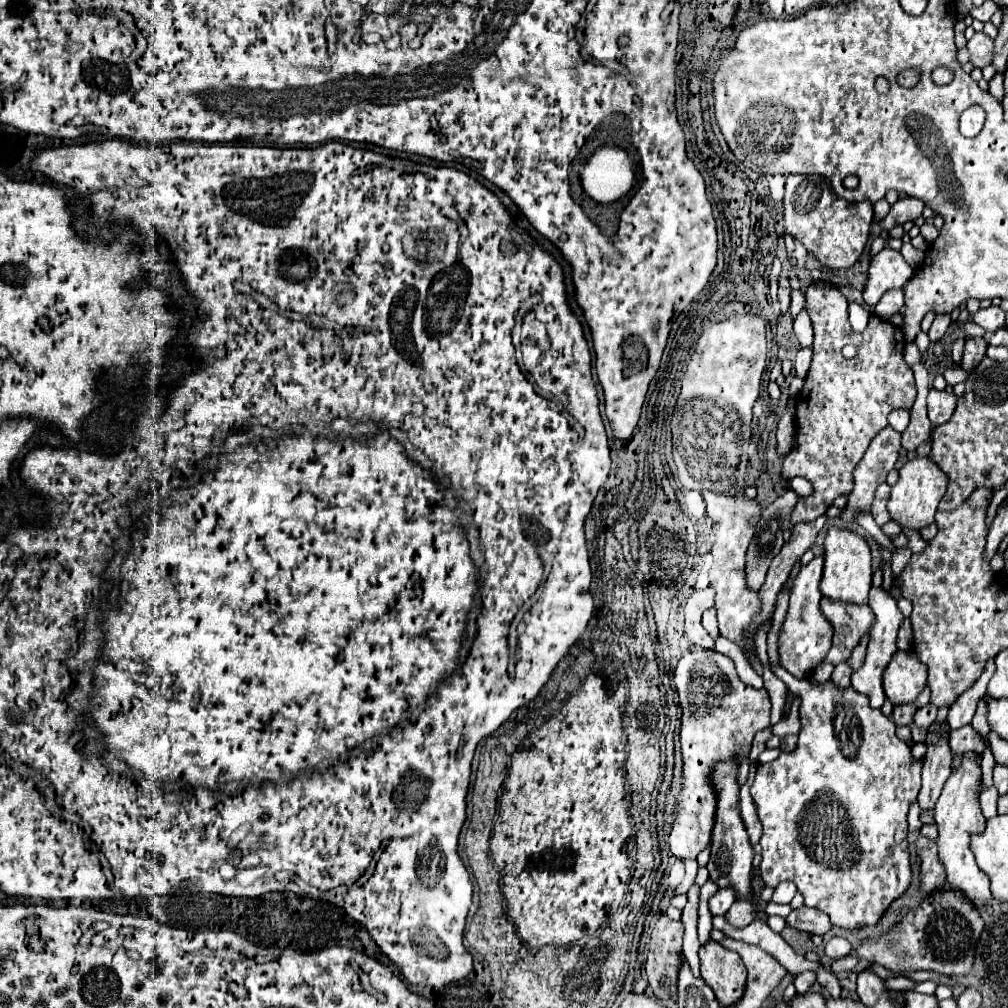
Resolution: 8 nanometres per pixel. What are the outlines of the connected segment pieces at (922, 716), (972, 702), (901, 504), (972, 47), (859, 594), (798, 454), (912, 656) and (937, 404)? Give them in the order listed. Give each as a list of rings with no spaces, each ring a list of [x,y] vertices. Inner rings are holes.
[[[928,703],[926,707],[922,707],[922,709],[918,709],[918,711],[916,711],[914,725],[918,725],[918,727],[928,727],[930,723],[934,723],[936,713],[938,713],[936,705],[934,705],[934,703]]]
[[[994,657],[988,659],[980,679],[960,695],[960,699],[956,699],[956,703],[952,705],[950,713],[948,713],[948,721],[952,725],[952,729],[960,729],[964,725],[968,725],[974,717],[974,711],[976,711],[976,705],[978,705],[978,699],[986,693],[986,685],[990,681],[990,677],[994,675],[994,669],[996,669],[996,663],[994,663]]]
[[[916,457],[908,461],[900,469],[900,479],[892,487],[892,495],[888,501],[888,511],[890,511],[892,521],[896,521],[904,529],[916,529],[916,531],[934,523],[934,515],[936,515],[936,509],[944,491],[946,491],[946,475],[930,459]]]
[[[980,31],[980,33],[974,33],[974,37],[968,41],[968,51],[970,51],[970,63],[974,67],[980,67],[984,69],[986,65],[992,63],[992,53],[994,53],[994,47],[992,47],[992,39]]]
[[[832,527],[828,531],[826,543],[824,543],[824,575],[820,583],[822,595],[826,595],[832,601],[846,601],[846,603],[868,603],[868,593],[872,587],[872,565],[870,565],[870,547],[868,543],[846,529]]]
[[[826,283],[808,287],[806,309],[814,327],[814,357],[804,387],[796,395],[796,443],[784,459],[782,475],[786,481],[796,475],[808,479],[814,485],[814,495],[800,497],[792,523],[814,521],[836,497],[848,497],[854,487],[852,473],[870,441],[888,425],[890,411],[912,407],[916,399],[914,375],[904,361],[906,341],[900,327],[872,315],[868,327],[856,333],[848,321],[848,299]],[[844,345],[858,349],[854,359],[842,355]]]
[[[898,651],[884,671],[884,693],[894,705],[916,703],[928,671],[914,651]]]
[[[930,389],[928,393],[928,417],[934,427],[946,423],[956,407],[956,395],[948,395],[946,391]]]

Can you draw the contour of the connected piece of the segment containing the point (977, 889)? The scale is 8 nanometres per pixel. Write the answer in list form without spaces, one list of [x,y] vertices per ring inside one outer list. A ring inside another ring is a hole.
[[[968,759],[962,761],[962,767],[950,775],[948,783],[942,789],[942,795],[934,807],[934,819],[938,825],[938,857],[946,867],[948,883],[954,891],[966,895],[968,899],[978,899],[982,903],[990,903],[992,891],[990,891],[990,879],[984,875],[984,871],[978,869],[974,855],[970,851],[970,839],[974,833],[984,833],[986,819],[980,811],[978,803],[978,781],[980,781],[980,765],[972,763]]]

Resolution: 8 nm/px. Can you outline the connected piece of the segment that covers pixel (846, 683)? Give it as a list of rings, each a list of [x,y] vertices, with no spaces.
[[[840,663],[834,667],[834,673],[832,673],[832,683],[836,683],[838,689],[846,689],[850,687],[850,675],[852,675],[852,669],[846,665],[846,663]]]

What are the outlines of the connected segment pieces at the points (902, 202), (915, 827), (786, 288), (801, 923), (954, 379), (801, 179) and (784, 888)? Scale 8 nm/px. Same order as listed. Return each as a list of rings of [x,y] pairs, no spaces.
[[[914,197],[898,199],[898,201],[892,205],[888,217],[878,223],[878,229],[890,231],[894,225],[904,225],[908,219],[914,221],[914,219],[918,219],[918,217],[922,215],[922,209],[924,209],[924,203],[922,203],[920,199],[914,199]]]
[[[912,805],[910,807],[910,813],[908,813],[908,827],[910,827],[910,835],[918,835],[920,833],[920,807]]]
[[[780,277],[780,287],[778,287],[778,301],[780,301],[780,309],[782,309],[782,313],[788,313],[788,309],[790,309],[790,283],[788,283],[788,279],[782,279]]]
[[[806,905],[792,910],[786,917],[786,924],[812,935],[824,935],[830,929],[828,915],[822,913],[818,907],[806,907]]]
[[[952,367],[952,369],[946,369],[946,371],[944,371],[944,377],[946,377],[948,385],[954,387],[956,383],[960,383],[960,381],[966,379],[966,371],[964,371],[962,367]]]
[[[788,175],[784,195],[784,227],[794,235],[822,265],[830,269],[852,267],[864,251],[870,223],[872,203],[848,203],[840,199],[830,183],[820,175]]]
[[[784,881],[774,889],[774,901],[776,903],[790,903],[792,897],[796,895],[796,885],[792,881]]]

